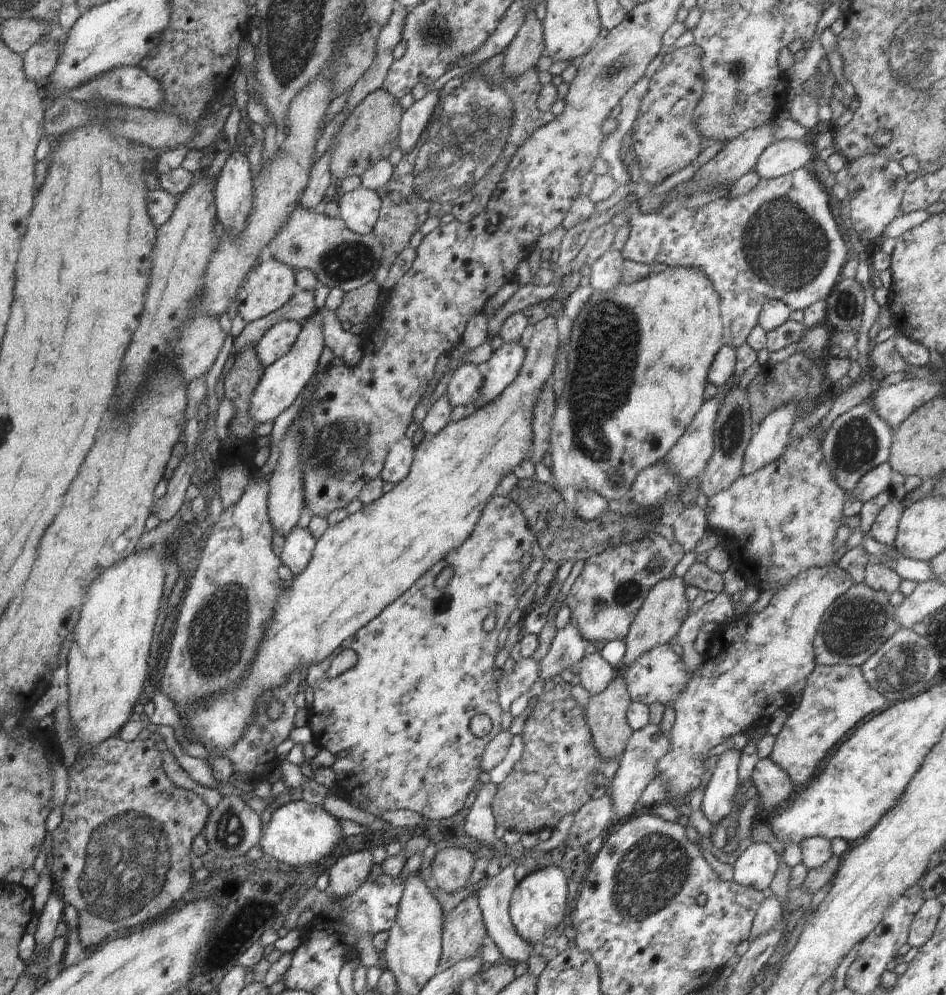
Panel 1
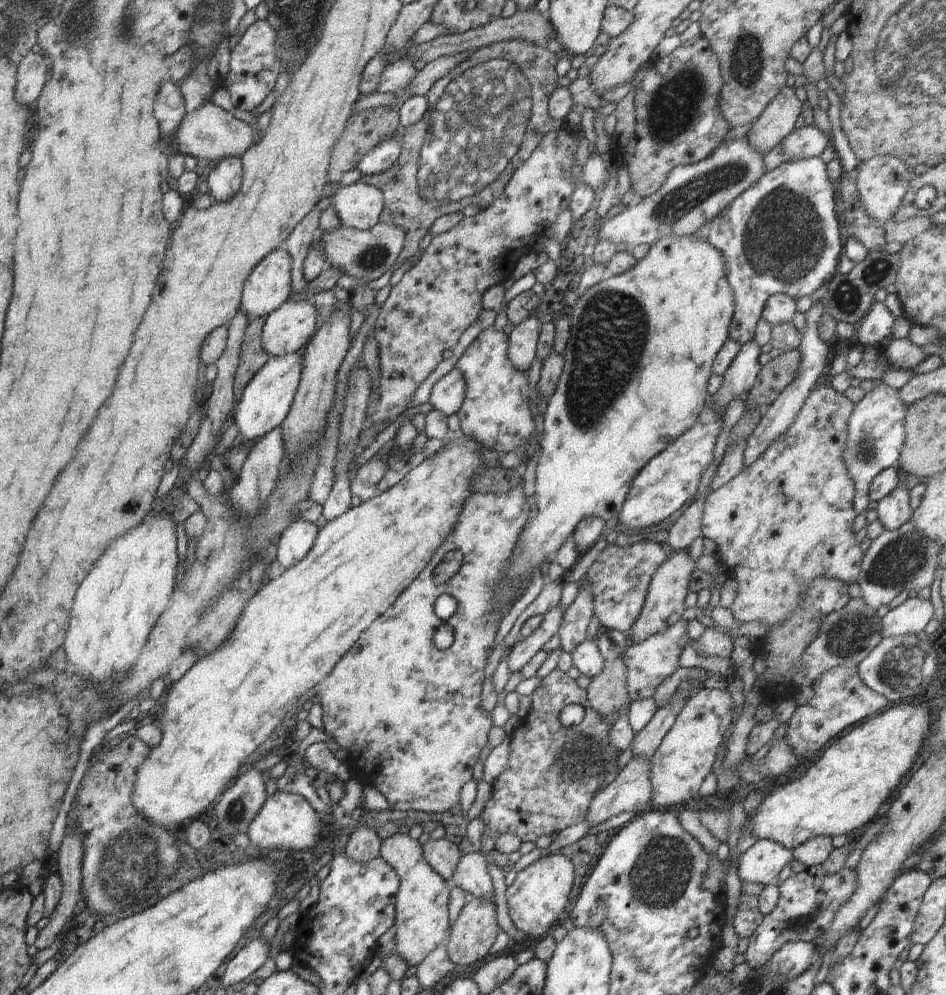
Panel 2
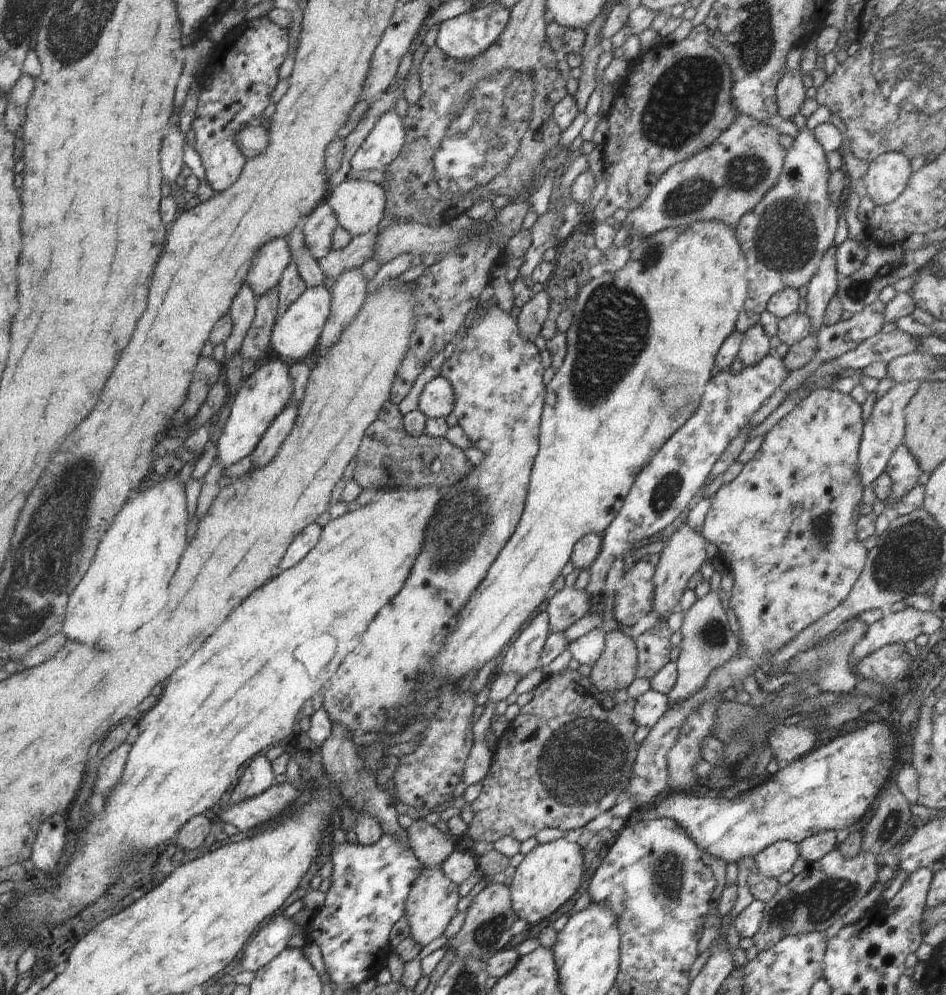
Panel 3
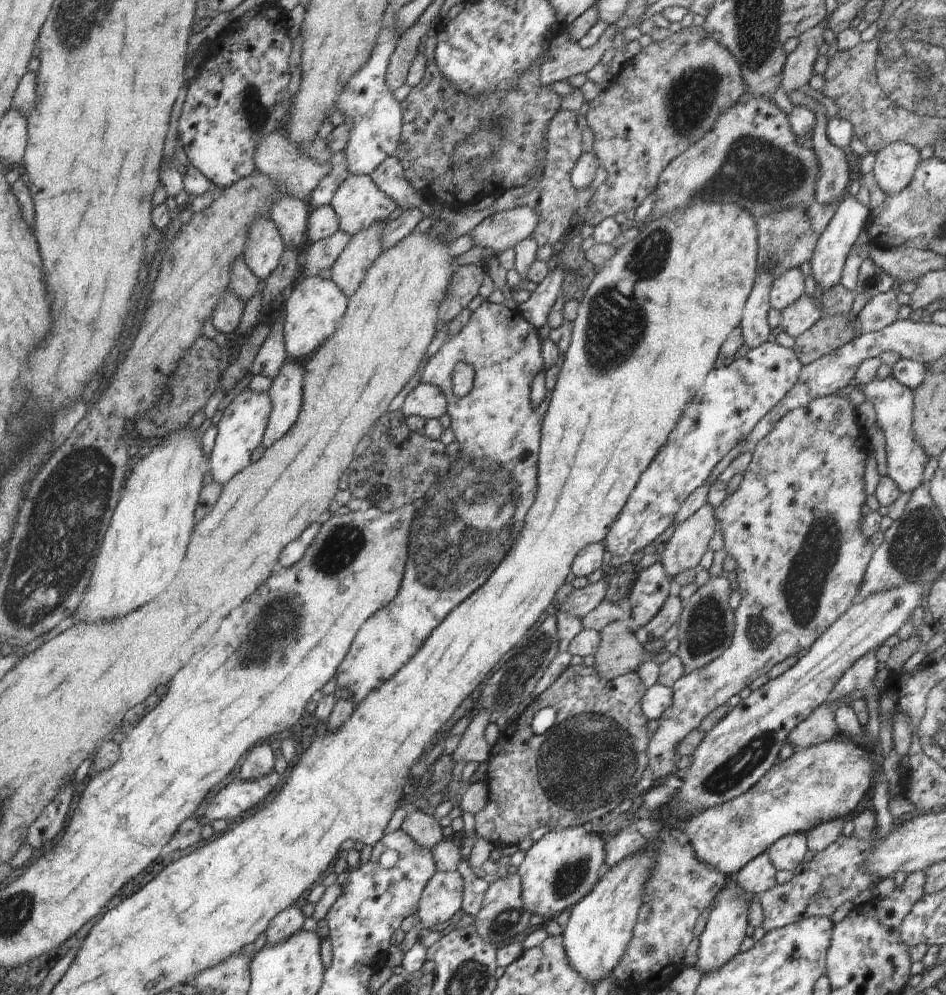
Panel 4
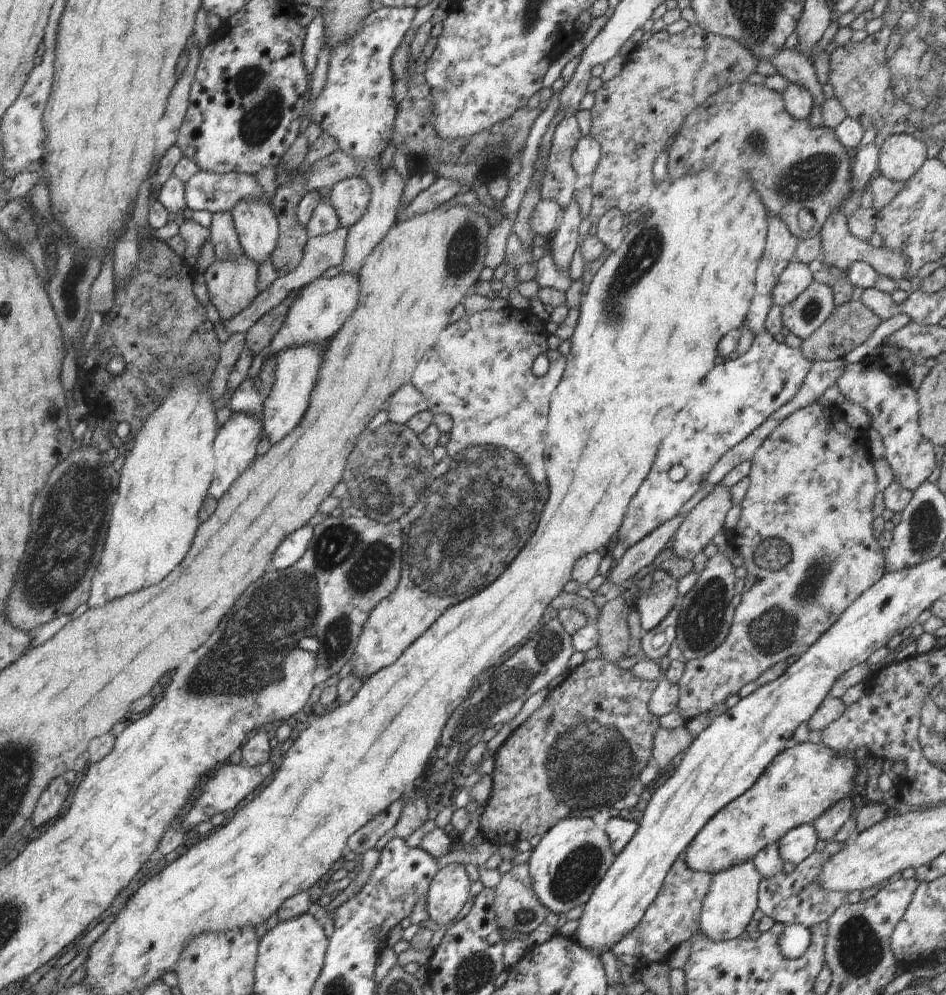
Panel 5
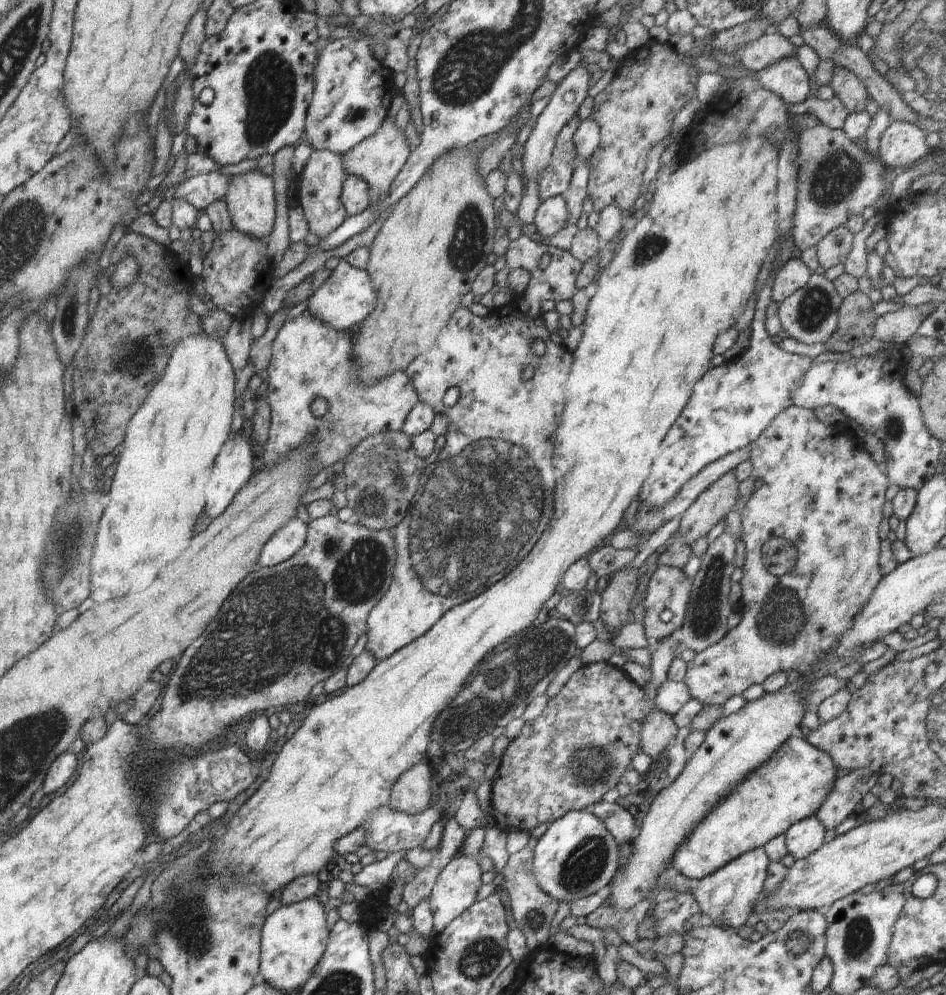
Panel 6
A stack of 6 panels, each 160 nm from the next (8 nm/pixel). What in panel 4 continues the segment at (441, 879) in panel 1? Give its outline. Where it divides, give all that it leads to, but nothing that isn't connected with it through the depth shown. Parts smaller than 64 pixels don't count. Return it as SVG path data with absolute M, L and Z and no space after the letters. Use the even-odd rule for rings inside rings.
M409 809L400 830L406 832L417 844L428 849L445 840L437 819L423 811Z

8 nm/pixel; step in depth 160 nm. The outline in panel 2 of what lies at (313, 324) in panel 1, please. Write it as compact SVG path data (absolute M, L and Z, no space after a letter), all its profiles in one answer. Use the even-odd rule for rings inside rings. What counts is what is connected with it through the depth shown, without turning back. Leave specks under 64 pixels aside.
M302 353L270 357L266 365L254 376L254 379L240 394L238 403L232 411L231 422L238 428L236 445L264 437L268 432L280 427L288 416L295 393L301 380Z

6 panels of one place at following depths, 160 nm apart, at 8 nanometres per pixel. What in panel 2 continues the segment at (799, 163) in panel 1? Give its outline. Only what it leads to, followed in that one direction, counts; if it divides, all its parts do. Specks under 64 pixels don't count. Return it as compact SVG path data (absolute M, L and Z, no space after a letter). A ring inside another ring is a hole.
M813 126L795 129L781 141L780 150L785 162L794 162L794 158L812 158L821 156L830 145L831 136Z

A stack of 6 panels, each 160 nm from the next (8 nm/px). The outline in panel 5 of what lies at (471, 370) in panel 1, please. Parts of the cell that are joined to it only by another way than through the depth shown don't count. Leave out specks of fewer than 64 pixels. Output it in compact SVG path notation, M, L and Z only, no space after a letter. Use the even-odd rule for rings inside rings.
M411 383L400 386L396 393L390 396L386 406L388 420L400 425L407 425L416 414L426 410L426 398Z

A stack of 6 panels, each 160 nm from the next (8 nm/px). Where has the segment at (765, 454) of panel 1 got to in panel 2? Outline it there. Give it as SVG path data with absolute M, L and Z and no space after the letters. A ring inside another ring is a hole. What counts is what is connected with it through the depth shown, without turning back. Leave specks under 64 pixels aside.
M822 300L812 302L810 310L806 312L805 331L798 349L801 355L798 373L794 376L794 380L790 382L790 385L786 386L786 389L782 390L781 394L778 394L778 398L769 405L768 412L762 416L756 428L754 428L754 432L752 432L750 438L744 443L744 467L750 466L752 462L760 458L760 456L766 452L766 448L774 442L774 438L780 438L780 436L786 432L788 426L796 419L798 410L802 408L802 404L806 402L806 398L808 398L810 392L816 387L816 382L822 377L824 368L827 366L828 353L830 350L830 345L822 342L822 340L820 340L820 334L818 334L818 322L820 322L820 318L824 313L824 302L822 302Z

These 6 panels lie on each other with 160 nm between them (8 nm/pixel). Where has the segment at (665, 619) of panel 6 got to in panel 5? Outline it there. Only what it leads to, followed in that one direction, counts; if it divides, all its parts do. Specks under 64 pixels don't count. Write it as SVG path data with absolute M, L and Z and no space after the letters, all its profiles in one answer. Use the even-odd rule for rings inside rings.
M659 569L654 575L654 584L649 591L640 592L641 596L635 599L634 605L639 612L642 629L646 632L654 630L680 598L677 592L678 582L666 569Z

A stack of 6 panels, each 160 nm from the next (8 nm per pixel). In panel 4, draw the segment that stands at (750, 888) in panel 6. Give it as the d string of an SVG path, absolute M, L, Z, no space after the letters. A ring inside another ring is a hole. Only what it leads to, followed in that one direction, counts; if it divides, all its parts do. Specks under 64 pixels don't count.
M735 879L726 883L721 890L716 900L712 900L712 904L709 904L711 911L708 914L704 932L698 938L700 949L695 968L704 974L720 970L726 962L730 962L730 958L734 958L738 952L741 952L740 945L746 937L745 931L748 926L748 911L752 909L750 902L740 898L740 894L746 894L746 890Z

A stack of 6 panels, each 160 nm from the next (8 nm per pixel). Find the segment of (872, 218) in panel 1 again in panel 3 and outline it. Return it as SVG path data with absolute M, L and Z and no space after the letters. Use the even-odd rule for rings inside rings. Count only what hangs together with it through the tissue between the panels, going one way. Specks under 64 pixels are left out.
M896 151L880 154L869 162L869 169L863 178L867 195L876 205L889 205L907 187L912 170L910 158Z

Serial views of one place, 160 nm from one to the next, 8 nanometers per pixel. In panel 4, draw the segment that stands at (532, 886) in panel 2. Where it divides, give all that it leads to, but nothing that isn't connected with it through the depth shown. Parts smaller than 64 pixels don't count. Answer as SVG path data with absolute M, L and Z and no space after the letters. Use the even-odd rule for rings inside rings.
M582 826L550 831L538 840L527 852L522 865L518 867L522 888L522 902L526 910L532 915L544 916L549 921L562 914L566 908L576 905L589 894L596 882L598 882L601 865L606 862L606 851L603 832L586 832Z

